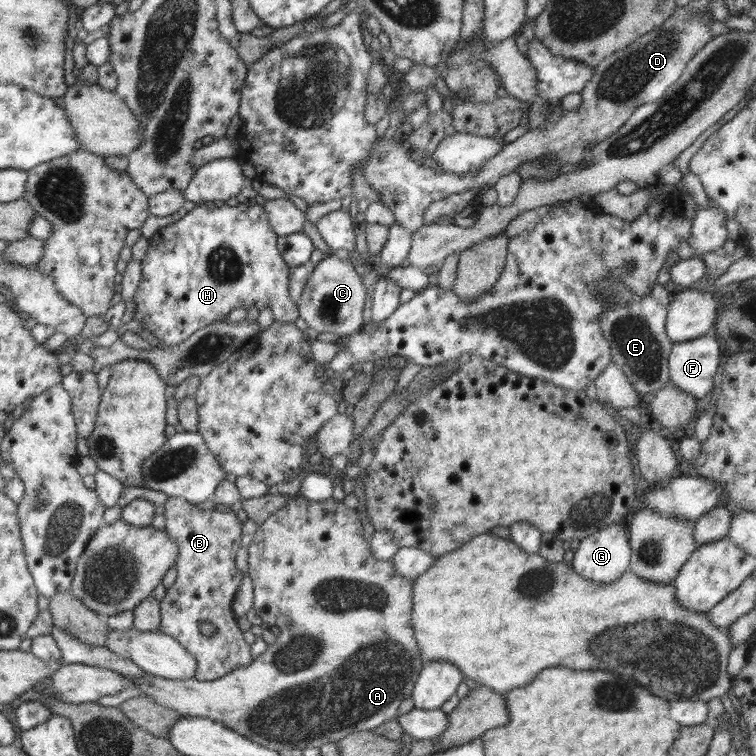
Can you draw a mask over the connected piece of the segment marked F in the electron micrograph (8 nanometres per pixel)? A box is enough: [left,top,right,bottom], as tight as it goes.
[668,333,722,403]

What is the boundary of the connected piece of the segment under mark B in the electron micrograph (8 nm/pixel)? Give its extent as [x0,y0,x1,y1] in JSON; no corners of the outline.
[158,497,253,682]

